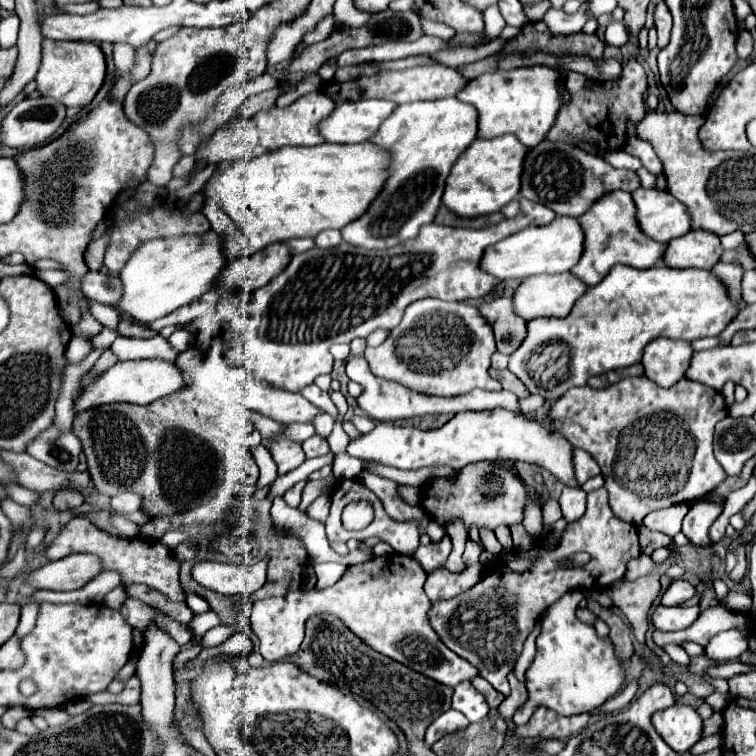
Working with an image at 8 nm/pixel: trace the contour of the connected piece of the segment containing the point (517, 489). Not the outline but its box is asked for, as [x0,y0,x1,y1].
[423,463,525,529]

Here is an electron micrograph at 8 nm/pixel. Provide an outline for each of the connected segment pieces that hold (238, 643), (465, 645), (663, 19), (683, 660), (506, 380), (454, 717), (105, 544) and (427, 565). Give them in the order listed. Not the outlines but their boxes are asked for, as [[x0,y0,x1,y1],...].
[[185,633,253,669],[429,489,641,695],[655,1,671,49],[664,645,690,666],[491,369,529,397],[425,709,469,747],[45,519,185,601],[413,535,451,571]]

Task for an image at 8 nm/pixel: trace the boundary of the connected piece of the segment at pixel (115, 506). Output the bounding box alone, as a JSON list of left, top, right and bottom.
[111,491,141,515]

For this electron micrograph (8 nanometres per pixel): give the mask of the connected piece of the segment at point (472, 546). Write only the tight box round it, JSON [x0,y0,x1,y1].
[463,541,481,565]

